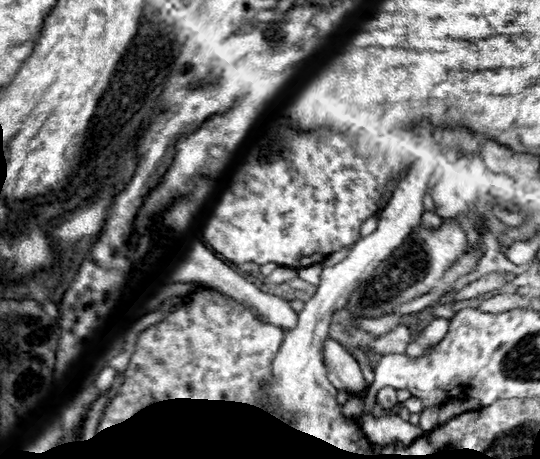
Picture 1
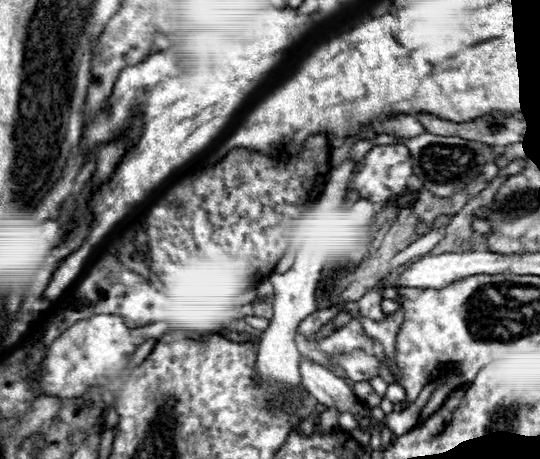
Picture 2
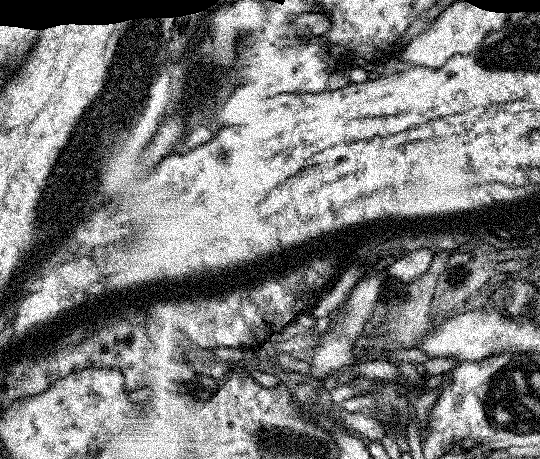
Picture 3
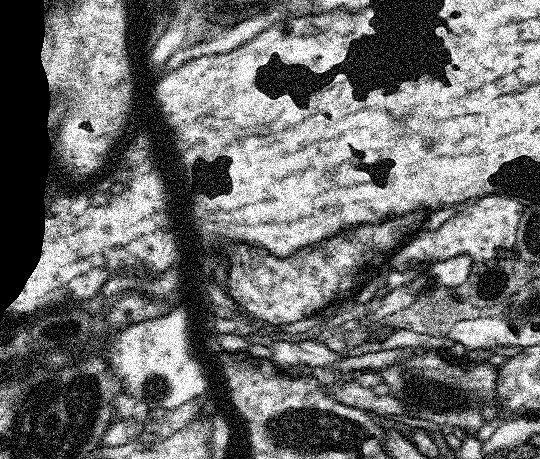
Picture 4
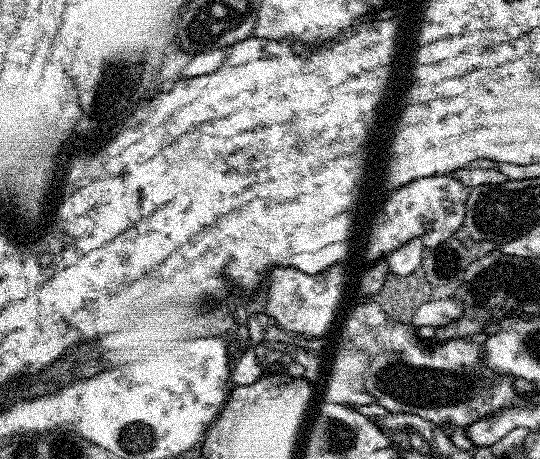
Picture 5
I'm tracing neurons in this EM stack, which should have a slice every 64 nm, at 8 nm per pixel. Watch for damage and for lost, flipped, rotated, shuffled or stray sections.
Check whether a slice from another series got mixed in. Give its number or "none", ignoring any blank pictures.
none

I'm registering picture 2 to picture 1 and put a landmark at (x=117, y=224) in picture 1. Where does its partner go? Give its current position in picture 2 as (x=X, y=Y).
(x=42, y=277)

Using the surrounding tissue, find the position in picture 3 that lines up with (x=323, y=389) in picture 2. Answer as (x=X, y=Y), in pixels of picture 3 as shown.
(x=343, y=444)

